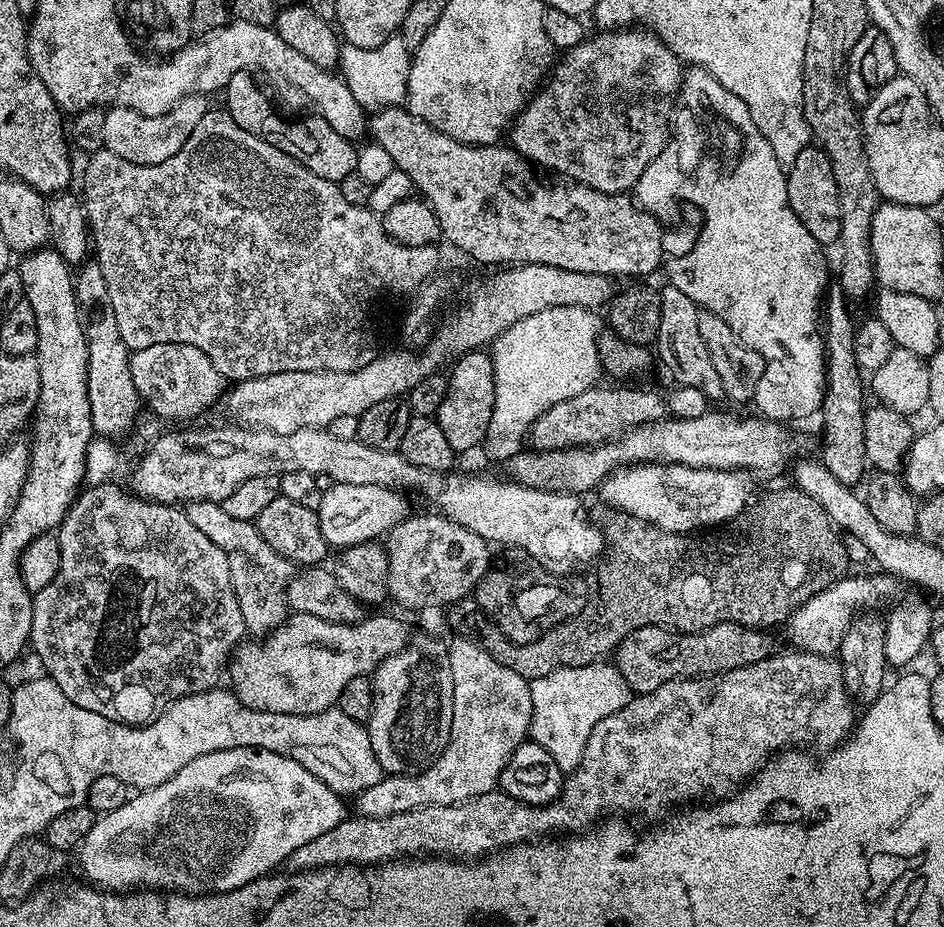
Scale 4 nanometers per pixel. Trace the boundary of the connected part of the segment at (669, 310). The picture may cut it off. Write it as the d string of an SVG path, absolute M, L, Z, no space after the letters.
M665 283L663 287L659 289L662 322L658 322L658 334L654 341L654 352L659 363L660 360L664 363L665 370L676 379L677 385L700 390L710 402L723 401L722 378L718 378L718 370L714 370L714 362L710 358L710 350L706 350L706 342L702 342L702 334L698 334L698 314L701 309L690 298L686 298L678 286Z

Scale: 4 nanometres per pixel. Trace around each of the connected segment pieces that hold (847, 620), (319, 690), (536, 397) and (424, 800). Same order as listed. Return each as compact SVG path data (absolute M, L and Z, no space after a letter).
M887 574L852 575L845 575L844 579L836 580L826 590L815 592L805 604L792 611L786 621L786 629L788 628L788 636L792 639L793 649L835 657L839 653L842 638L858 615L858 610L880 610L876 608L884 607L887 609L897 599L895 596L899 594L900 588L902 589L901 581Z
M292 612L288 619L263 641L261 648L255 648L252 642L244 642L237 647L227 669L226 676L232 679L231 687L236 697L247 708L254 711L266 710L274 714L318 714L325 712L339 701L342 690L354 678L368 676L375 672L386 658L398 654L410 639L410 631L396 616L367 615L358 624L339 624L314 618L314 614Z
M554 306L530 314L507 328L490 345L494 366L494 414L482 445L492 460L507 462L521 451L520 439L529 435L532 423L550 406L575 398L582 390L597 387L600 367L602 320L591 308Z
M456 636L447 641L450 658L450 675L454 677L454 706L450 722L450 738L435 762L422 772L406 776L381 775L374 786L355 793L355 811L370 818L390 818L390 814L406 814L406 810L418 810L426 806L454 806L476 800L482 794L497 791L500 775L506 762L519 744L529 739L532 727L532 703L530 702L529 681L522 679L514 670L502 666L482 646L474 646L466 638Z

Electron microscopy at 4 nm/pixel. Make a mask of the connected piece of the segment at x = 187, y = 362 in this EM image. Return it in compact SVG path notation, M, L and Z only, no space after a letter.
M155 344L145 348L135 349L129 355L130 375L134 378L134 386L138 390L141 401L148 404L160 416L168 420L188 420L191 416L200 416L212 403L219 401L226 392L224 375L216 369L214 362L198 350L198 346L186 346L185 344Z

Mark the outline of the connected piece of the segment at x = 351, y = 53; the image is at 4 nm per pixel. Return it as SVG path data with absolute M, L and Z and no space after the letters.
M399 34L391 36L382 46L363 48L345 43L340 50L339 75L344 77L346 86L350 86L350 94L358 98L365 110L382 108L398 108L408 98L408 75L412 65L412 52L402 42Z

